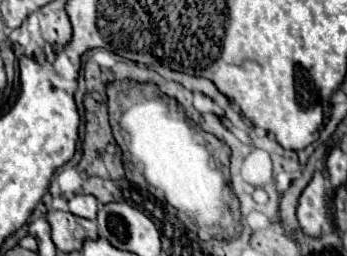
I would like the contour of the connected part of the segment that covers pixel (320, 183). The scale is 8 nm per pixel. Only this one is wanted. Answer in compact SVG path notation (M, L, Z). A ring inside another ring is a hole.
M315 172L309 186L299 196L299 206L297 206L297 220L299 220L301 230L307 236L317 238L323 234L323 226L327 222L325 198L327 198L325 176L321 172Z

